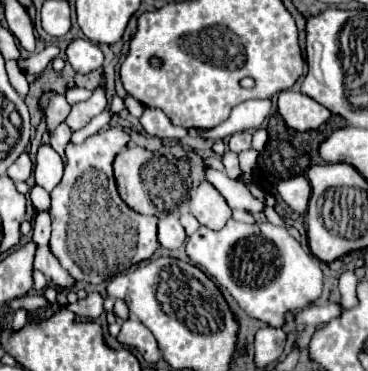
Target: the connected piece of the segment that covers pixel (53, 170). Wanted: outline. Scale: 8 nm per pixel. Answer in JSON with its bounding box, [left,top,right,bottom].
[34,144,64,192]

